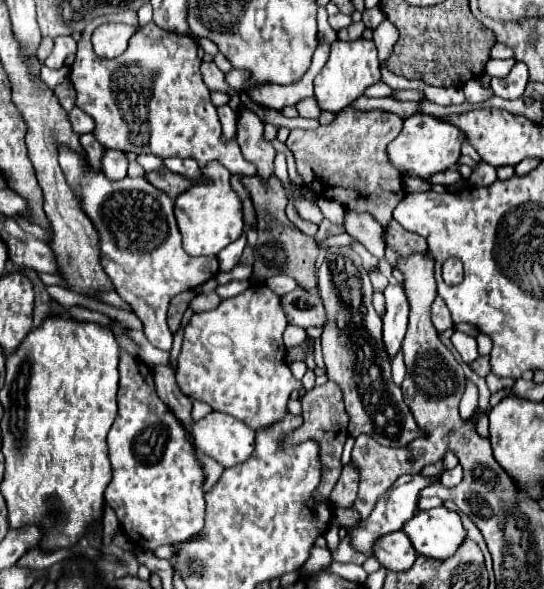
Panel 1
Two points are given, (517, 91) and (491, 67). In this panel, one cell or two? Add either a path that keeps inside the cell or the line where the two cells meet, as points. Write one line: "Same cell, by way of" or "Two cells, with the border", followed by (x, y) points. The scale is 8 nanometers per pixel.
Two cells, with the border (492, 77), (505, 78), (510, 73), (510, 70), (514, 67), (514, 64), (517, 61)

